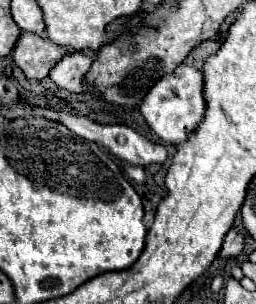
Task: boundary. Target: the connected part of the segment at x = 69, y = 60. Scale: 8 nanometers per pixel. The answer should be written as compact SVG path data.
M68 52L52 70L50 78L54 84L70 90L70 92L82 92L82 80L92 64L92 58L88 58L84 52Z

